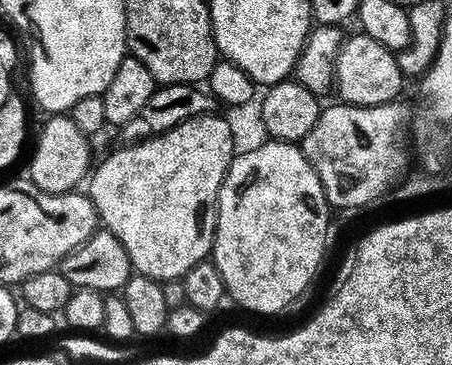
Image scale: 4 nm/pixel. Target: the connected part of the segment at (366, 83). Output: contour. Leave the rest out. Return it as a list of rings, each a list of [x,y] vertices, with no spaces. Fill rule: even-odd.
[[[355,33],[355,38],[347,37],[338,50],[338,59],[334,62],[334,86],[343,103],[347,106],[387,106],[389,102],[399,101],[403,96],[402,89],[408,85],[406,75],[400,72],[398,55],[393,50],[384,48],[384,44],[376,44],[366,34]]]

